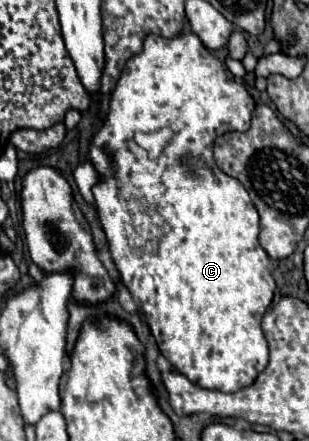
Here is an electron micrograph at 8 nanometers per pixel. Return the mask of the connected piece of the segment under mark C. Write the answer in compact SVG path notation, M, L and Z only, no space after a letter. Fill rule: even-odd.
M193 32L179 34L175 38L163 38L163 36L149 34L149 36L145 36L143 50L139 54L131 56L127 60L127 64L123 66L121 78L117 80L117 86L115 86L115 90L111 94L111 100L109 100L107 118L105 118L103 126L91 136L91 142L89 142L89 148L87 148L87 156L89 156L91 164L95 166L95 170L99 172L99 182L93 186L93 196L95 196L97 216L99 216L101 228L103 228L107 244L109 244L109 252L113 256L115 268L121 274L123 284L131 292L133 300L141 306L143 316L145 316L145 320L151 328L151 334L155 336L155 342L157 342L161 354L165 356L165 352L167 352L167 360L183 376L187 376L193 384L197 384L201 388L221 390L221 392L237 392L245 386L251 386L269 362L269 348L267 348L267 340L263 336L261 321L265 310L269 308L271 300L273 300L275 280L269 272L269 256L257 242L259 214L257 214L257 208L255 208L249 192L243 188L243 184L239 180L223 174L219 170L219 166L215 164L215 158L213 158L215 138L223 136L225 132L247 130L249 124L251 124L253 108L255 108L255 102L253 102L253 98L251 98L245 84L227 74L225 66L201 44L199 36L195 36ZM161 128L171 128L173 138L165 146L165 150L159 154L159 158L147 160L147 152L133 142L133 134L135 132L149 134L149 132L155 132L155 130L161 130Z

